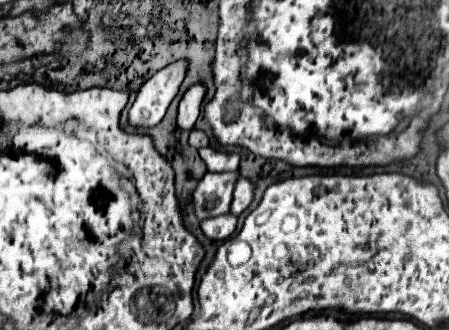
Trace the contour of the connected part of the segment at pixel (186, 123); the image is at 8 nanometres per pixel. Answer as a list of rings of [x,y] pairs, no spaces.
[[[193,84],[181,98],[179,110],[177,110],[177,126],[181,130],[193,130],[199,112],[201,112],[201,100],[205,96],[205,88],[201,84]]]

